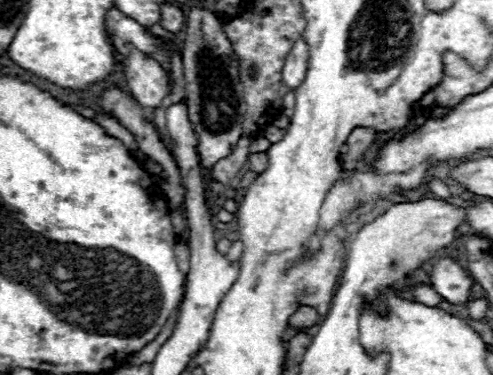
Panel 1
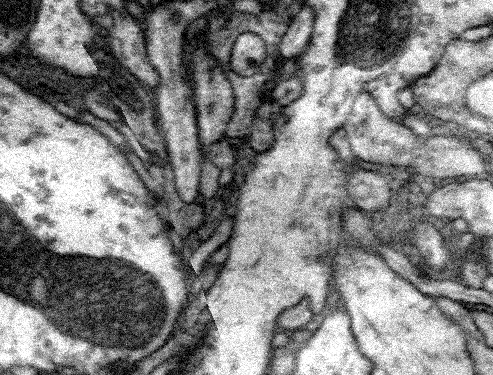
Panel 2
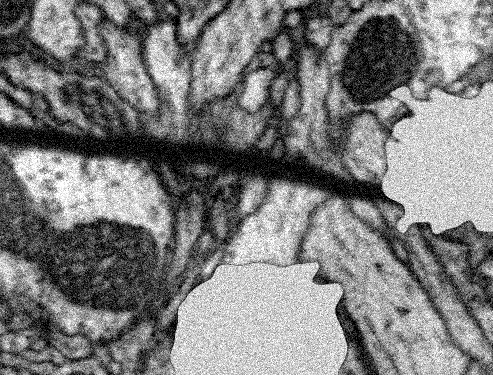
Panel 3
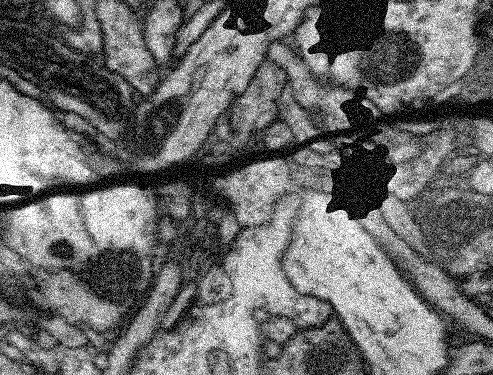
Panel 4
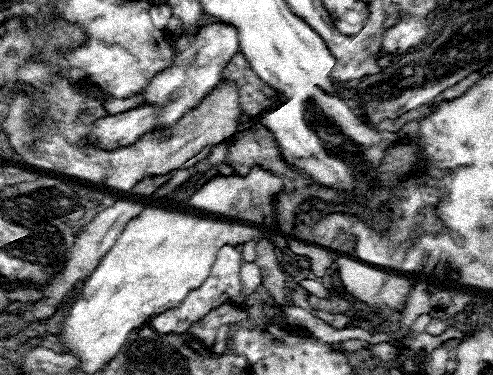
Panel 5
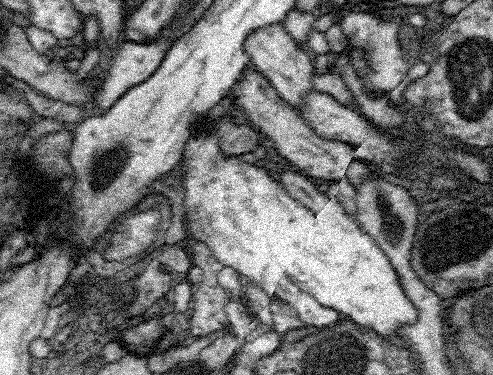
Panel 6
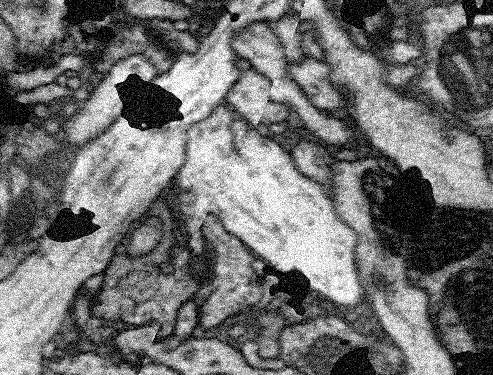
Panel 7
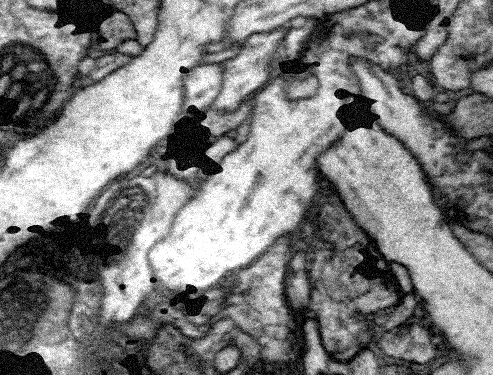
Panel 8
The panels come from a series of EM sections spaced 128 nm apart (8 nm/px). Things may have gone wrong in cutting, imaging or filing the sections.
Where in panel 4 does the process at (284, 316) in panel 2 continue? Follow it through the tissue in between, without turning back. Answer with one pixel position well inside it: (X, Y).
(280, 329)

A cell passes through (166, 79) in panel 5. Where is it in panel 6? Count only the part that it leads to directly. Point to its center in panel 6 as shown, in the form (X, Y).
(273, 53)

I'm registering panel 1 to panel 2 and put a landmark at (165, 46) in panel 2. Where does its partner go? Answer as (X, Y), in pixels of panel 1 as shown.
(172, 60)

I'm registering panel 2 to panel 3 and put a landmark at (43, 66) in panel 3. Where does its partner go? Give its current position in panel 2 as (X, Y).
(53, 56)

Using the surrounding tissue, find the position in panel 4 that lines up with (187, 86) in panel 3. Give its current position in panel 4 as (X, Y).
(194, 81)

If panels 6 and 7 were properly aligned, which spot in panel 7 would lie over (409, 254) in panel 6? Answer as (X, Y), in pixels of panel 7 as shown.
(406, 250)

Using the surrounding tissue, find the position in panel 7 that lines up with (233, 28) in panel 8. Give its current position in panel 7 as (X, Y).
(253, 43)

